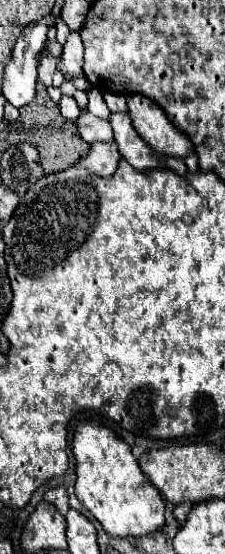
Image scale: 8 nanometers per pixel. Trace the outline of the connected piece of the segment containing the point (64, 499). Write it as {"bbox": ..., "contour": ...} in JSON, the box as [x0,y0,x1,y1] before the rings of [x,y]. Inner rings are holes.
{"bbox":[44,485,70,515],"contour":[[[58,485],[58,487],[52,487],[44,493],[44,499],[54,503],[58,507],[58,511],[62,515],[66,515],[70,511],[70,505],[68,505],[68,493],[66,493],[66,487],[64,485]]]}

